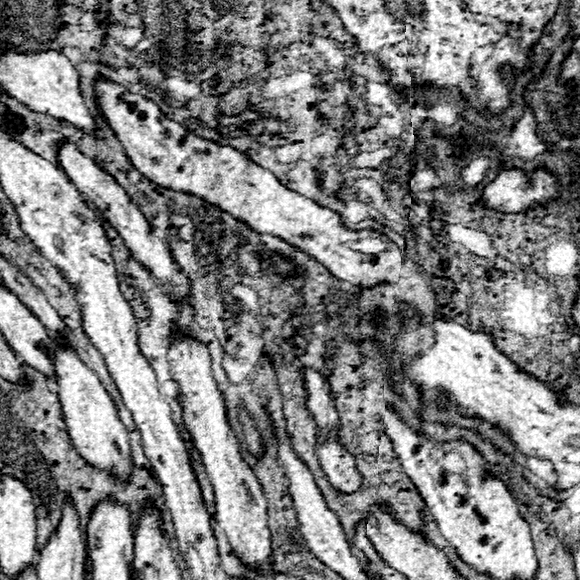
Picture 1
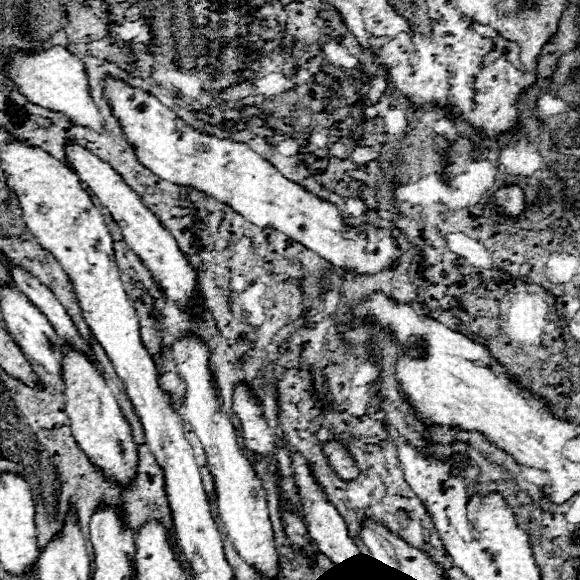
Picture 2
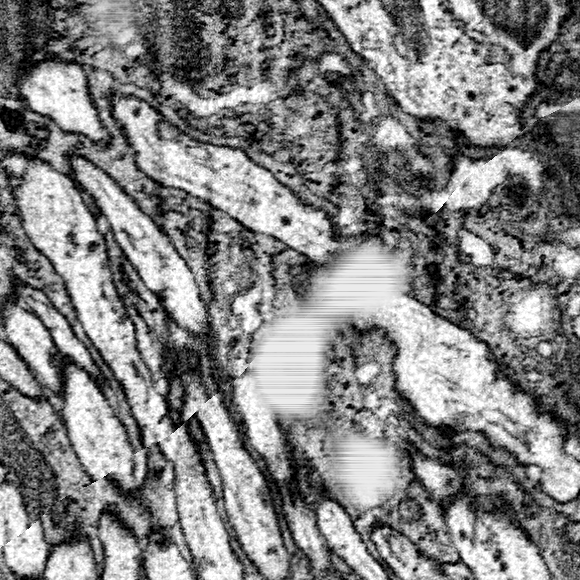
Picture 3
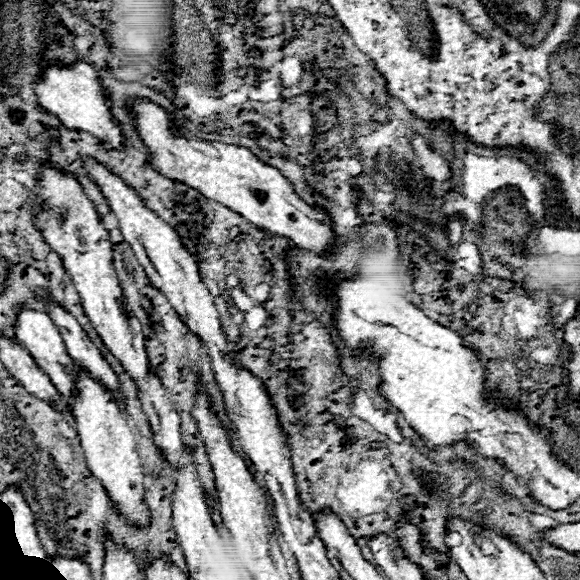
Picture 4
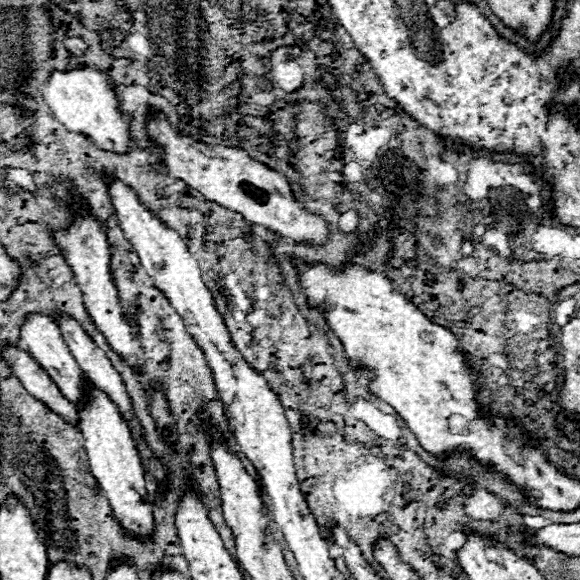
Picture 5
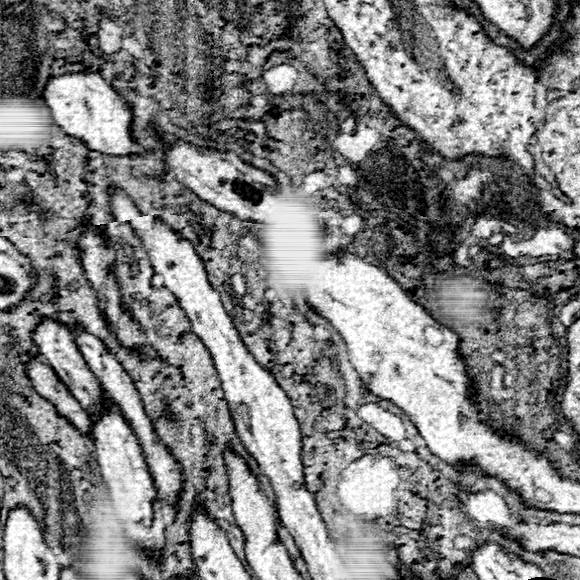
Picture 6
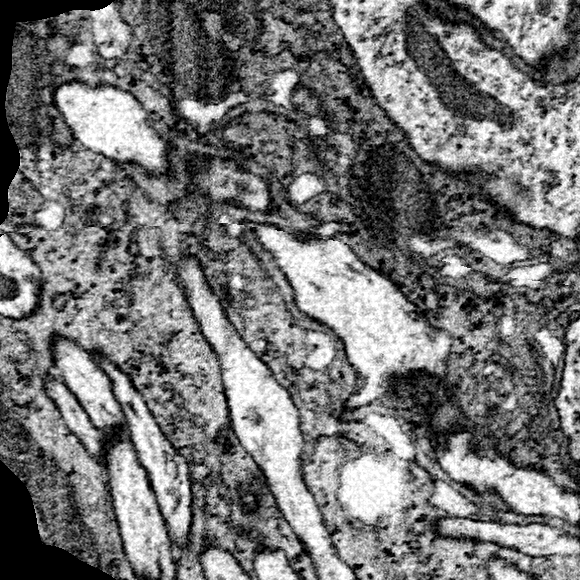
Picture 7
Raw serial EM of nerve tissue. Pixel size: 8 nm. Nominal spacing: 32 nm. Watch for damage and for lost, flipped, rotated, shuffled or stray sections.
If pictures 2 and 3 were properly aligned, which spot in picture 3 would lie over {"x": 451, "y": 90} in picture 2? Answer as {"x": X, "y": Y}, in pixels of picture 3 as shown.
{"x": 445, "y": 94}

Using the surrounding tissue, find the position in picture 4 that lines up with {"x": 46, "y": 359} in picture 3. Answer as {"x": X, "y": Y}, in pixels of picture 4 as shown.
{"x": 52, "y": 355}

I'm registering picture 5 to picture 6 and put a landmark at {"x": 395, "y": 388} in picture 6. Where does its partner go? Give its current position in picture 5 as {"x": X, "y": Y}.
{"x": 388, "y": 388}

